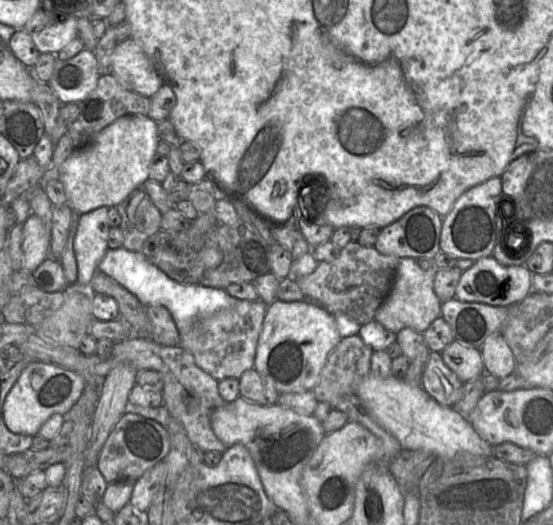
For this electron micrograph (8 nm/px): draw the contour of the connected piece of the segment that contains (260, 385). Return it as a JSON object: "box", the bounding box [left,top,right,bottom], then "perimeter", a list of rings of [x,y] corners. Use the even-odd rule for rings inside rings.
{"box":[238,368,280,405],"perimeter":[[[254,368],[246,370],[238,379],[240,396],[261,405],[276,404],[280,392]]]}

